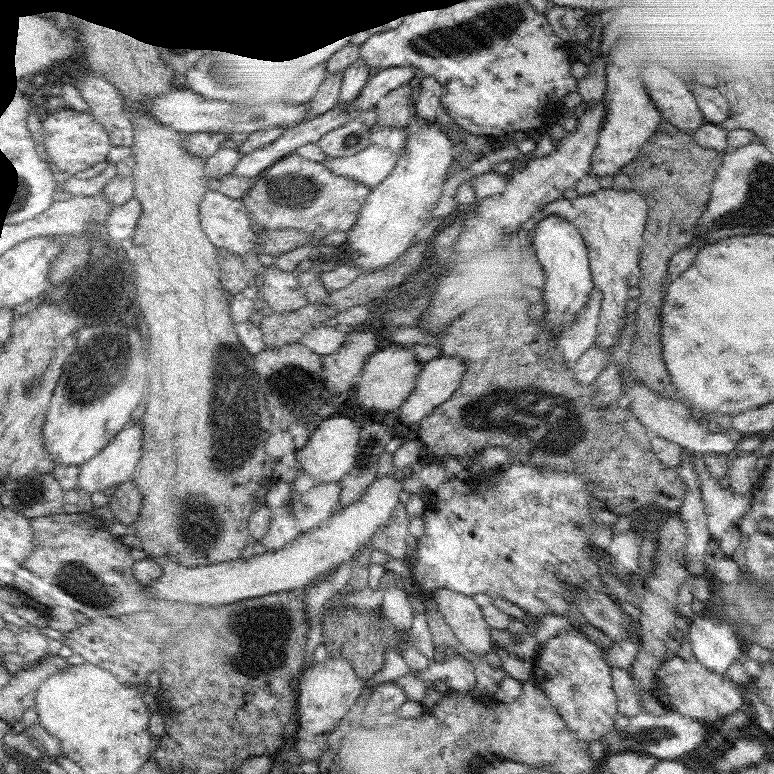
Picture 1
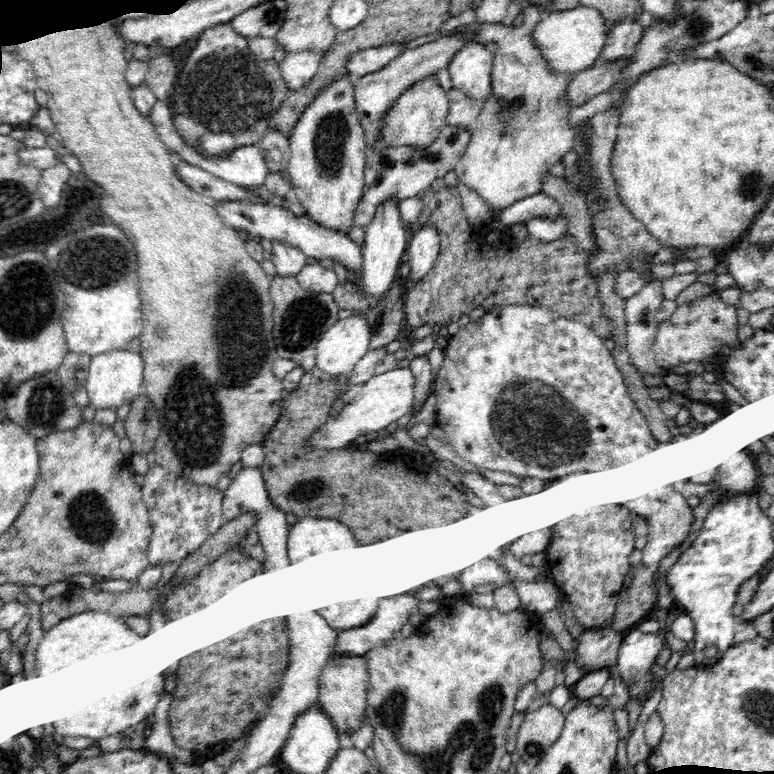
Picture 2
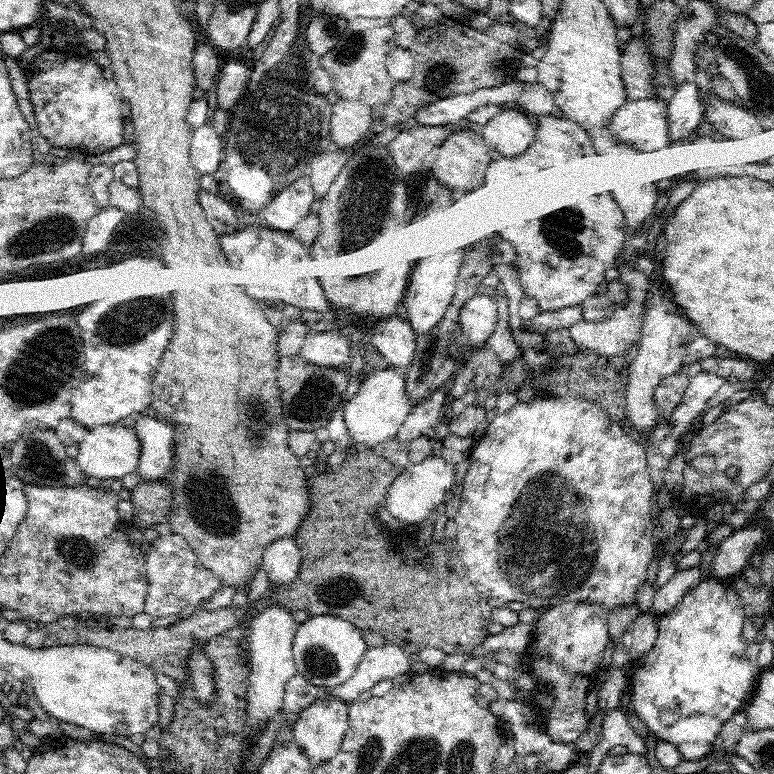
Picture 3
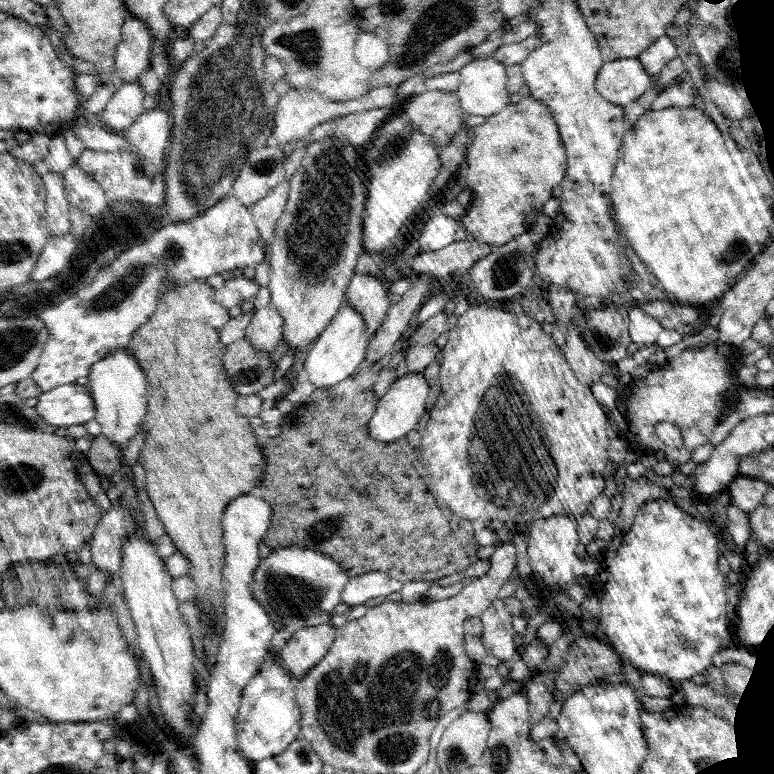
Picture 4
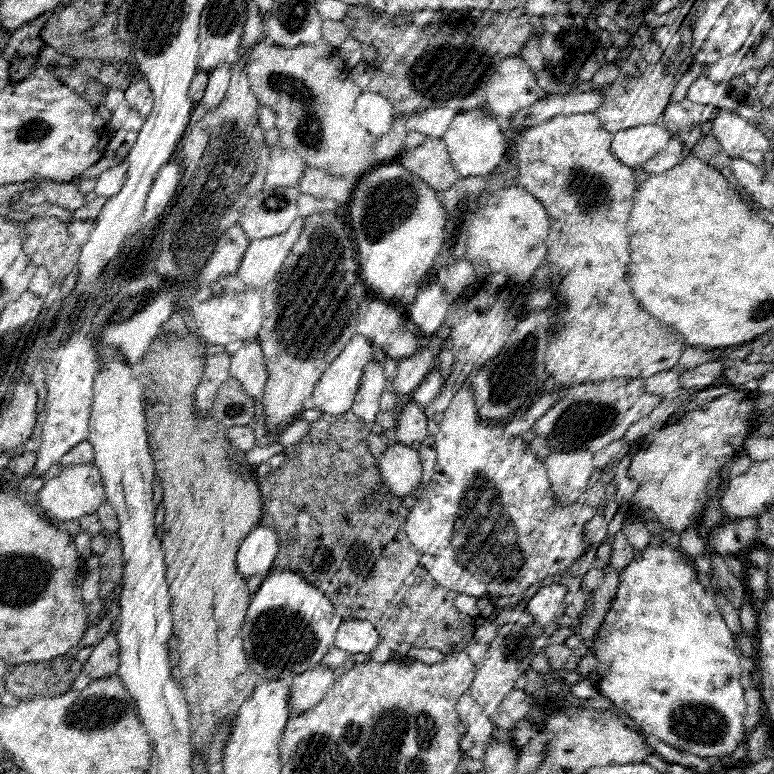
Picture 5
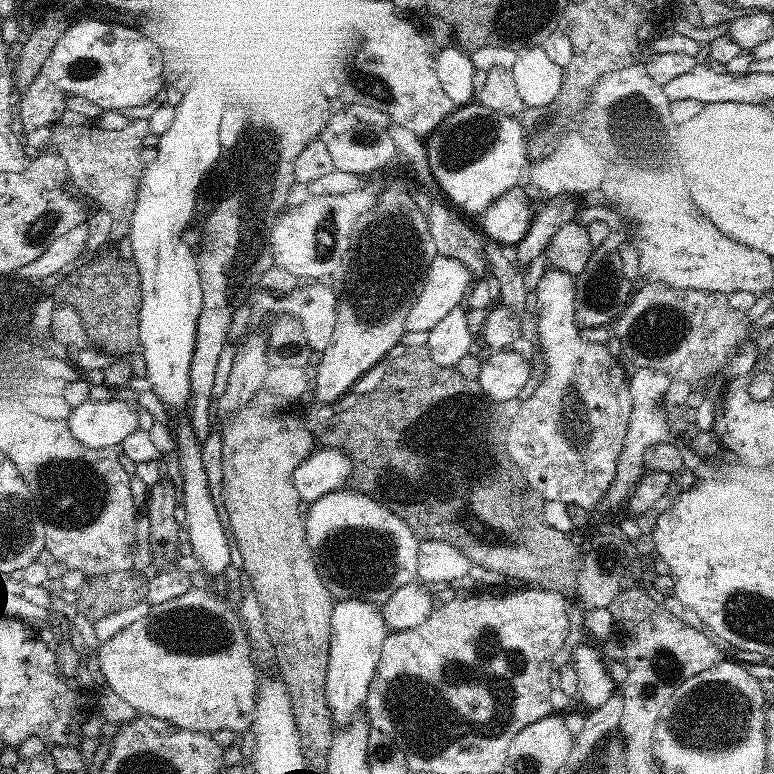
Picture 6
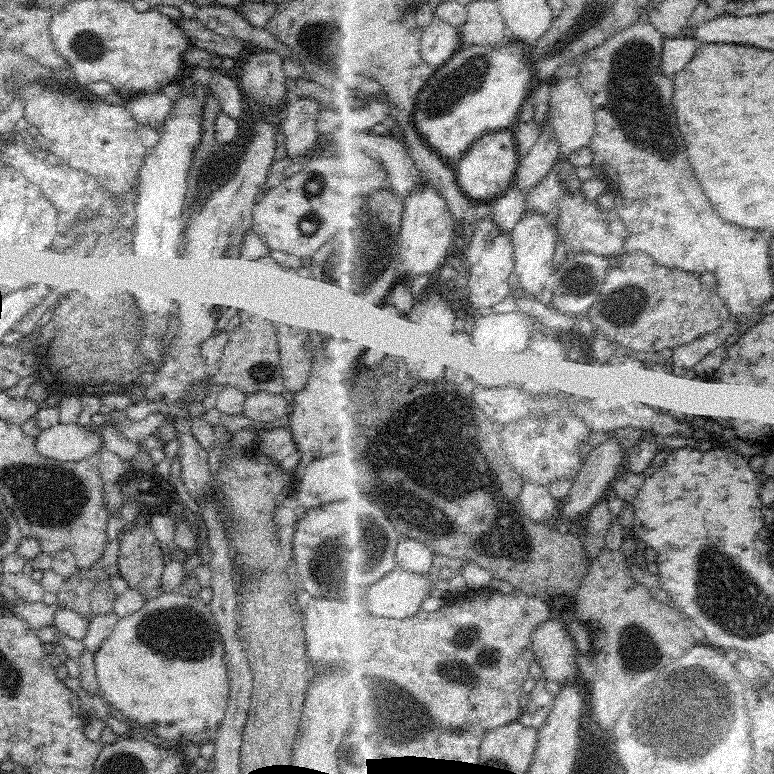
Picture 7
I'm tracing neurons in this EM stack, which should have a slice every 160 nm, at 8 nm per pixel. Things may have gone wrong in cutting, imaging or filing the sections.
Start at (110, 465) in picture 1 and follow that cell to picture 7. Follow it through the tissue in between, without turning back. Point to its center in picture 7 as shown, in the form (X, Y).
(67, 442)

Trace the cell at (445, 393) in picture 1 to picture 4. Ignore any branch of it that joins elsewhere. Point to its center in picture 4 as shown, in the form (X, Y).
(439, 233)

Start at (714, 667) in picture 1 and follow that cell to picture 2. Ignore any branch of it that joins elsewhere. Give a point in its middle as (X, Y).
(738, 473)

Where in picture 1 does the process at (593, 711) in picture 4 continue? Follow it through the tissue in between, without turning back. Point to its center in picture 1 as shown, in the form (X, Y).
(629, 766)

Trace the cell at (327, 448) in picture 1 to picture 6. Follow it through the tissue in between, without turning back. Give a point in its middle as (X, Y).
(448, 277)

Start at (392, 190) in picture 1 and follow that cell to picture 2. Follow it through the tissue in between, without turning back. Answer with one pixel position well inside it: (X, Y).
(328, 175)

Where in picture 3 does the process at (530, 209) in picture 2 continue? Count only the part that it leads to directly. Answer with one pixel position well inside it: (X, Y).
(544, 323)

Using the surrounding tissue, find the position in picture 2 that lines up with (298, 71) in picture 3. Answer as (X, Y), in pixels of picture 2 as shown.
(238, 46)

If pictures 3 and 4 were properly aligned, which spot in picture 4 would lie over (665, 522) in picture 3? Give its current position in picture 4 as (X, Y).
(620, 459)

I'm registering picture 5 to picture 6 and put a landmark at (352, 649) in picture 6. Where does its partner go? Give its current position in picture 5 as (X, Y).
(264, 713)

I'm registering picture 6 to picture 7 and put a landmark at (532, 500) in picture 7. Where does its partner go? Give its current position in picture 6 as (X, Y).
(551, 503)

